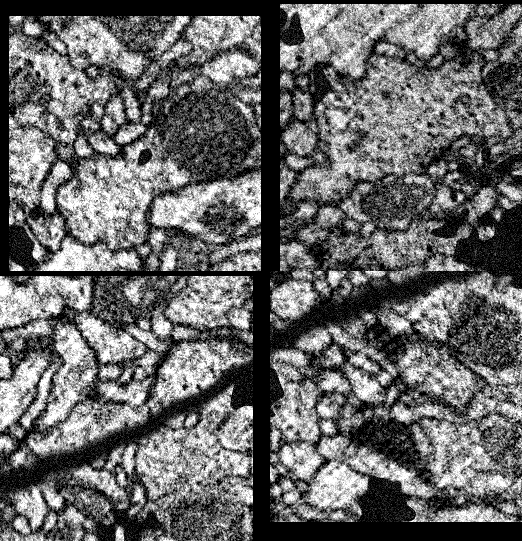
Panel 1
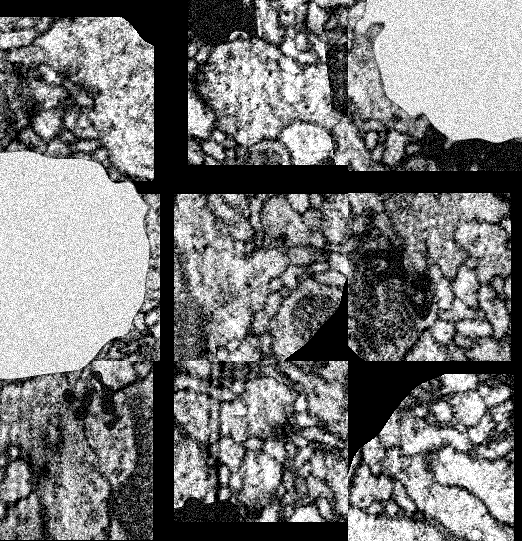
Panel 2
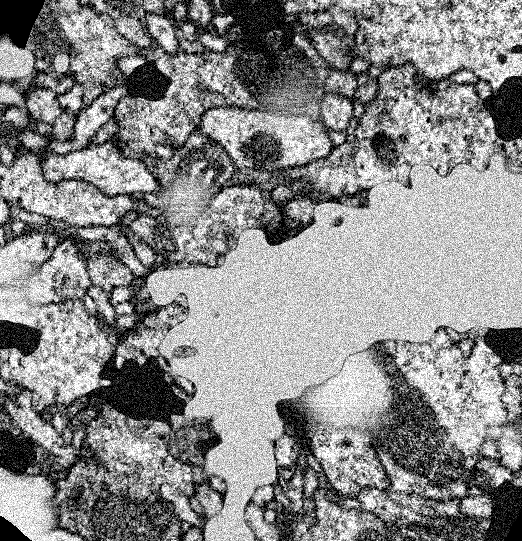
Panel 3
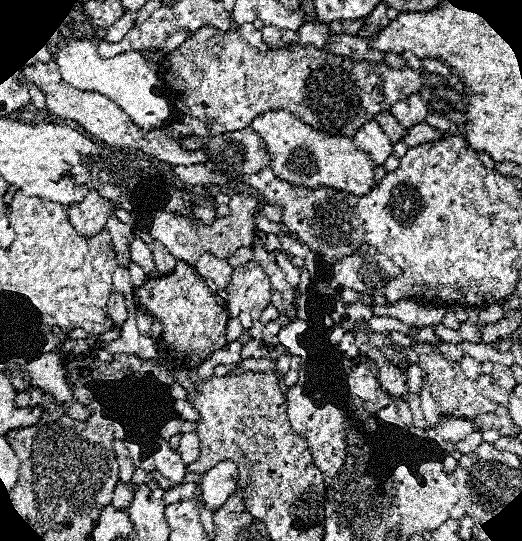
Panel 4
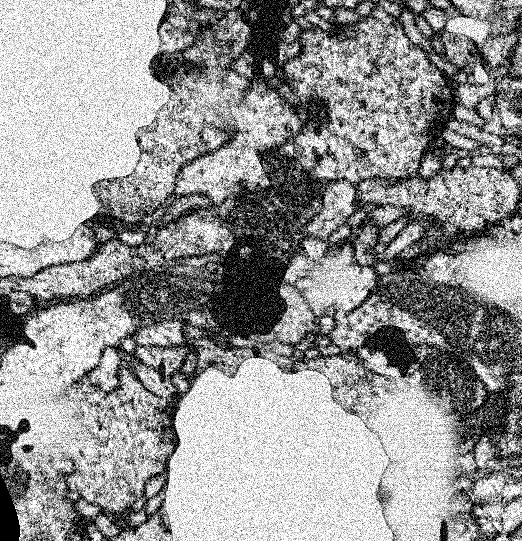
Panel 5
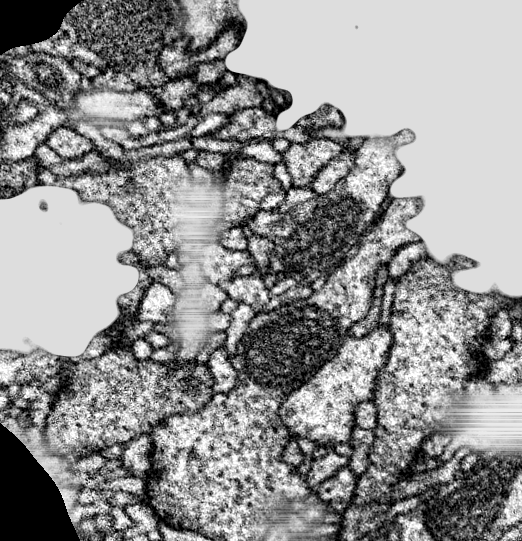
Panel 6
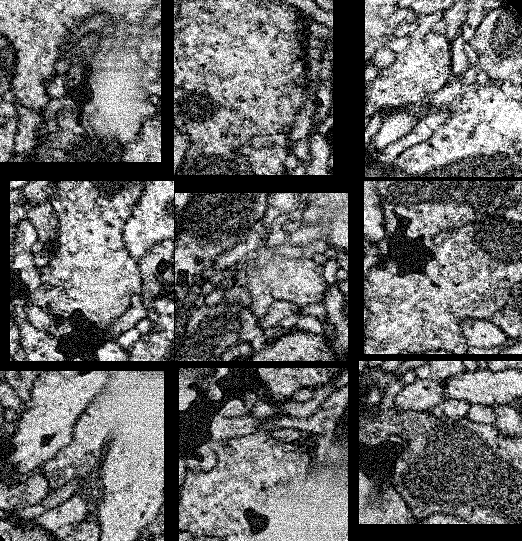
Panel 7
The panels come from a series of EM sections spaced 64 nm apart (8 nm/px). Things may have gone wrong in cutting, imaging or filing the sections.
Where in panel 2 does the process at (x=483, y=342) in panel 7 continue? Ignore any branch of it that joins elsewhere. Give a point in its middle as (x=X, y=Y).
(x=18, y=483)

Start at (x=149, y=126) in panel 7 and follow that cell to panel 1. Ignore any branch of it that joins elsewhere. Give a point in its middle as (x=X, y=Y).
(x=214, y=213)

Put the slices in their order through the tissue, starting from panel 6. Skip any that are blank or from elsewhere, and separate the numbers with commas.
6, 5, 7, 4, 2, 3, 1

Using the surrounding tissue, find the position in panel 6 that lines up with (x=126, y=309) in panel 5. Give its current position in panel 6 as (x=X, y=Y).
(x=368, y=181)

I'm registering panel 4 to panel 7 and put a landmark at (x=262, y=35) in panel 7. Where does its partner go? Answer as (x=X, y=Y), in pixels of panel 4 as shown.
(x=479, y=265)

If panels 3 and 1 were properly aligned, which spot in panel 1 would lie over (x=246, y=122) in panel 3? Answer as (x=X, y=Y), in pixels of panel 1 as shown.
(x=199, y=196)

